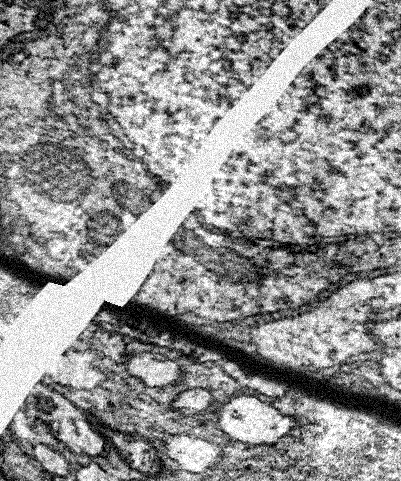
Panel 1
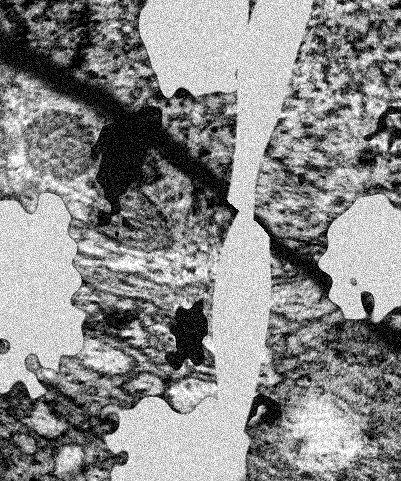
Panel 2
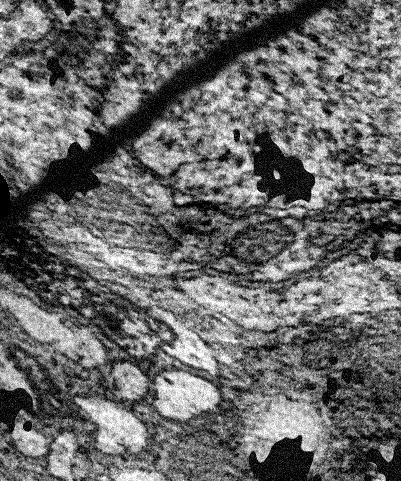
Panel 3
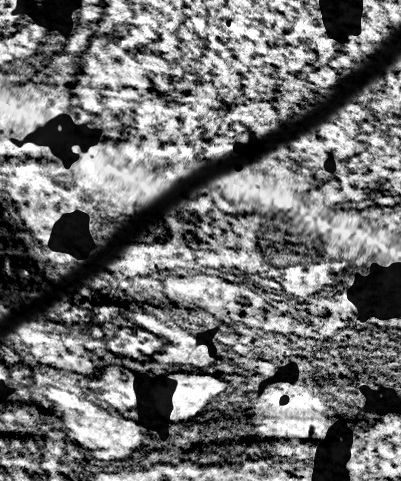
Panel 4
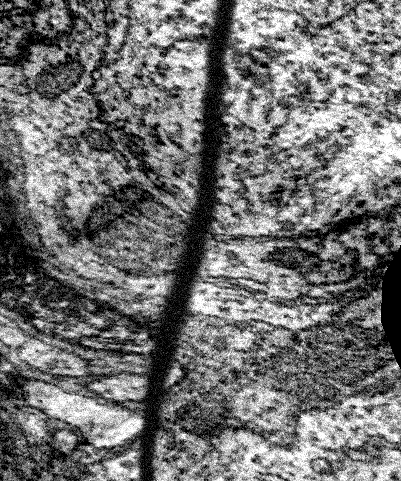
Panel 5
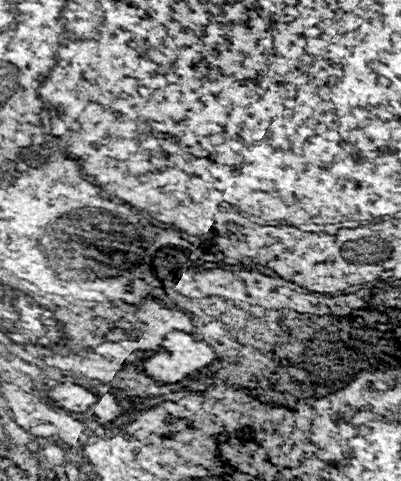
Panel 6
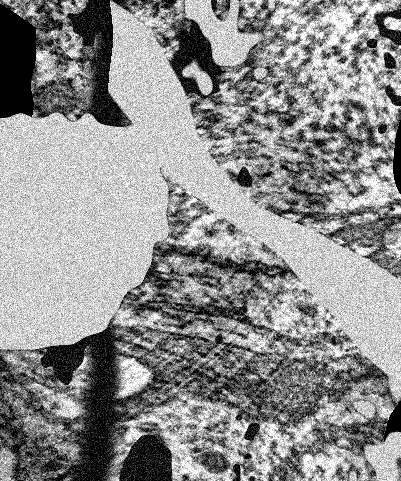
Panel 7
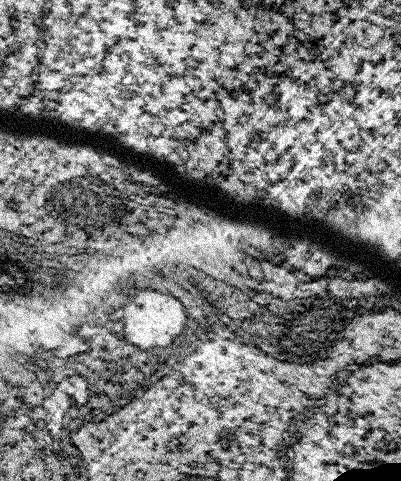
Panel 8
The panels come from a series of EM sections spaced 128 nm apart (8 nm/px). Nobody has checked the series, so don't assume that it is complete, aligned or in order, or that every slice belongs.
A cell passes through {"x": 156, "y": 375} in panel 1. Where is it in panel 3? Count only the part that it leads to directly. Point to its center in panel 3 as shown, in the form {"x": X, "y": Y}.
{"x": 77, "y": 344}

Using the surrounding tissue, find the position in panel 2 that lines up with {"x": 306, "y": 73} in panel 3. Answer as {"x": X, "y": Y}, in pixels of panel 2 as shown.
{"x": 343, "y": 123}

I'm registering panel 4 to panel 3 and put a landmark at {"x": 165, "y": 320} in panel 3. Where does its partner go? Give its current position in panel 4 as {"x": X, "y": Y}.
{"x": 176, "y": 334}

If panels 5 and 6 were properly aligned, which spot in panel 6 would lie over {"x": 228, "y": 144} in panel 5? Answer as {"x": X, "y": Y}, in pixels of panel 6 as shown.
{"x": 242, "y": 155}

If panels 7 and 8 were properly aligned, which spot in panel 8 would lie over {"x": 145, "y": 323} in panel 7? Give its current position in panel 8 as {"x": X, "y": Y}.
{"x": 196, "y": 264}

